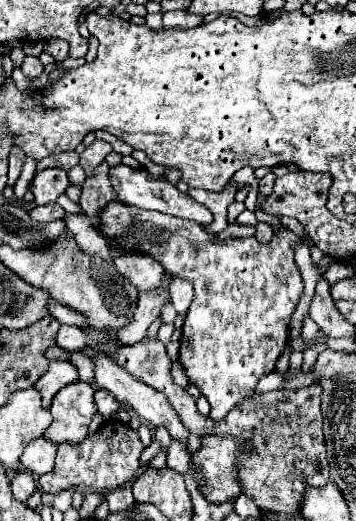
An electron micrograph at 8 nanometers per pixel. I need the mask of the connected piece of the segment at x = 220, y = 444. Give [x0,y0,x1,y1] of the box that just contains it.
[192,436,242,504]

